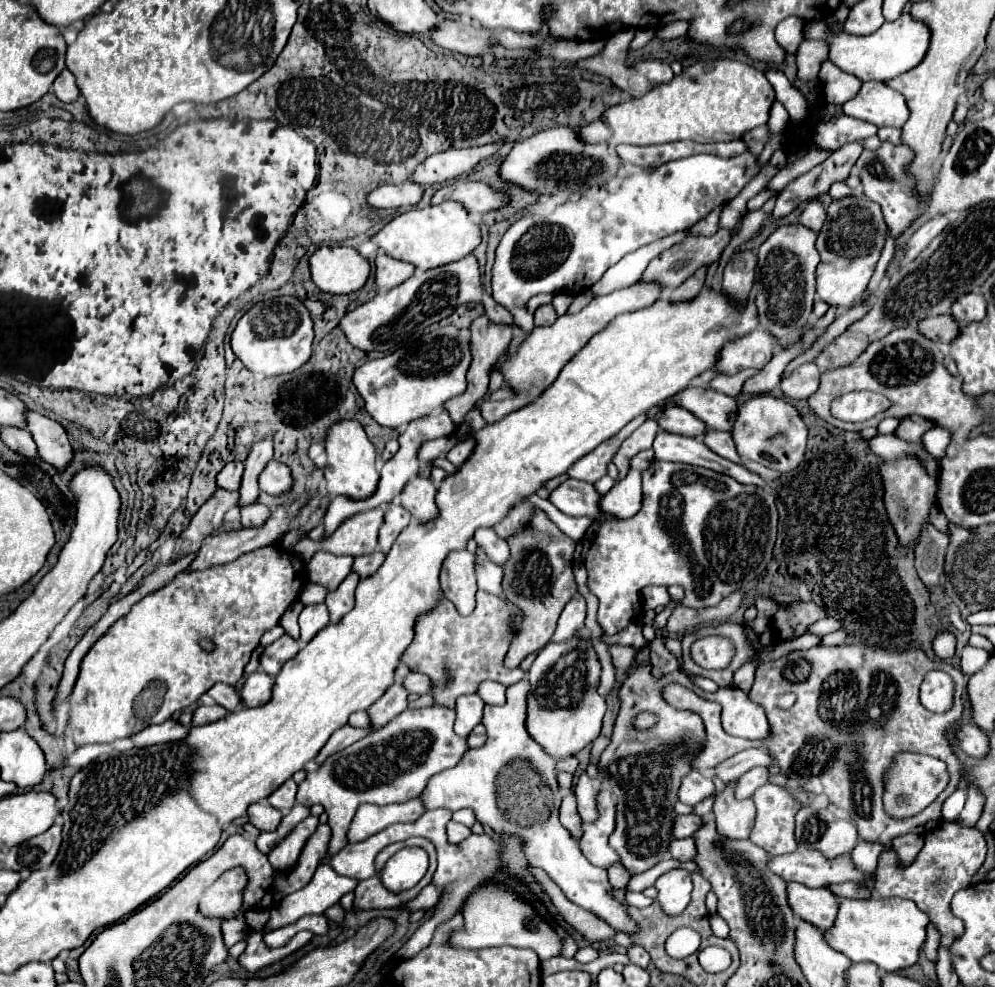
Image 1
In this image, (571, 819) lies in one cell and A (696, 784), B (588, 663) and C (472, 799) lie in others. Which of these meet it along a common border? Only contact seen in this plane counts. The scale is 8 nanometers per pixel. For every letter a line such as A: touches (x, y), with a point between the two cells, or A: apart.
A: apart
B: apart
C: touches (562, 824)

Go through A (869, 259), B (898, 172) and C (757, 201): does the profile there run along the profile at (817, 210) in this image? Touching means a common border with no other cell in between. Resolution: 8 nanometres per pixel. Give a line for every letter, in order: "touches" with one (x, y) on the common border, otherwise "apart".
A: touches (825, 219)
B: apart
C: apart

